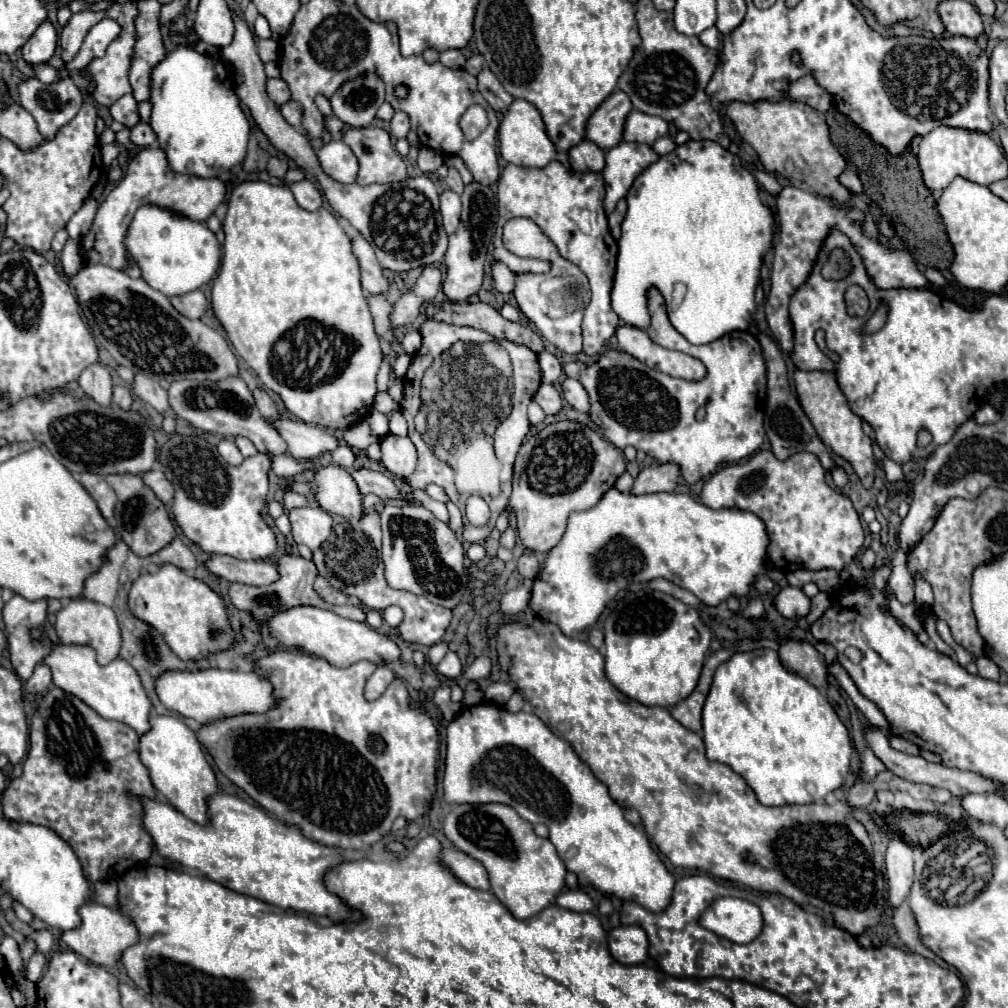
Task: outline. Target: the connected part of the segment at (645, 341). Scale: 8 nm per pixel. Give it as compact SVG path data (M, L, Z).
M628 324L620 326L616 330L616 338L622 352L628 352L630 356L638 358L640 362L664 374L670 374L674 378L684 378L684 380L700 380L706 374L706 368L700 360L692 358L690 354L668 350L654 344L648 338L648 334L636 326L628 326Z

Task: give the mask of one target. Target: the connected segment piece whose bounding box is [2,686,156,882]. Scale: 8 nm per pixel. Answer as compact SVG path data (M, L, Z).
M56 686L50 688L38 704L30 728L32 750L28 750L28 756L24 760L24 774L20 778L14 778L4 790L4 816L8 820L32 822L52 828L62 840L72 846L90 882L116 880L128 868L148 860L148 856L152 854L152 838L142 828L142 806L132 798L132 794L154 798L156 792L148 778L148 770L144 768L144 764L140 764L138 758L138 734L122 722L98 716L80 698Z

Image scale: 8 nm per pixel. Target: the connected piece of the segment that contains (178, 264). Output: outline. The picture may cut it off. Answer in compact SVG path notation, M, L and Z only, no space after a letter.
M144 204L136 210L126 232L126 248L132 262L138 264L142 272L142 280L166 296L182 296L186 292L192 292L208 284L220 266L220 244L214 232L204 222L194 222L188 216L182 216L174 210L168 210L156 204Z

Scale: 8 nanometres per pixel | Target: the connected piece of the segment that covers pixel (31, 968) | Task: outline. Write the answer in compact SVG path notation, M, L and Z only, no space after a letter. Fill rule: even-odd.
M34 954L34 956L30 958L28 966L26 966L26 976L28 976L28 980L38 982L38 980L40 980L40 976L42 976L44 966L46 966L46 958L44 958L42 954Z

